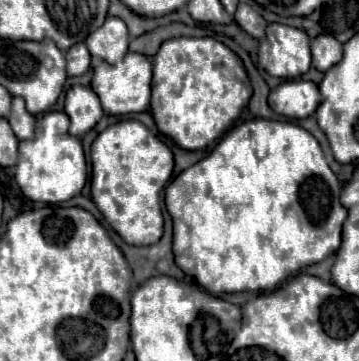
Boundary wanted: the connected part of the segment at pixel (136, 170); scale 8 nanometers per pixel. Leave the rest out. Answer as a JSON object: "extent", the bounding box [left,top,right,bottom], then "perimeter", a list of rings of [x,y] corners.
{"extent":[91,120,173,244],"perimeter":[[[121,120],[95,138],[91,164],[91,196],[109,226],[127,244],[157,244],[163,234],[161,190],[173,174],[173,152],[141,122]]]}

